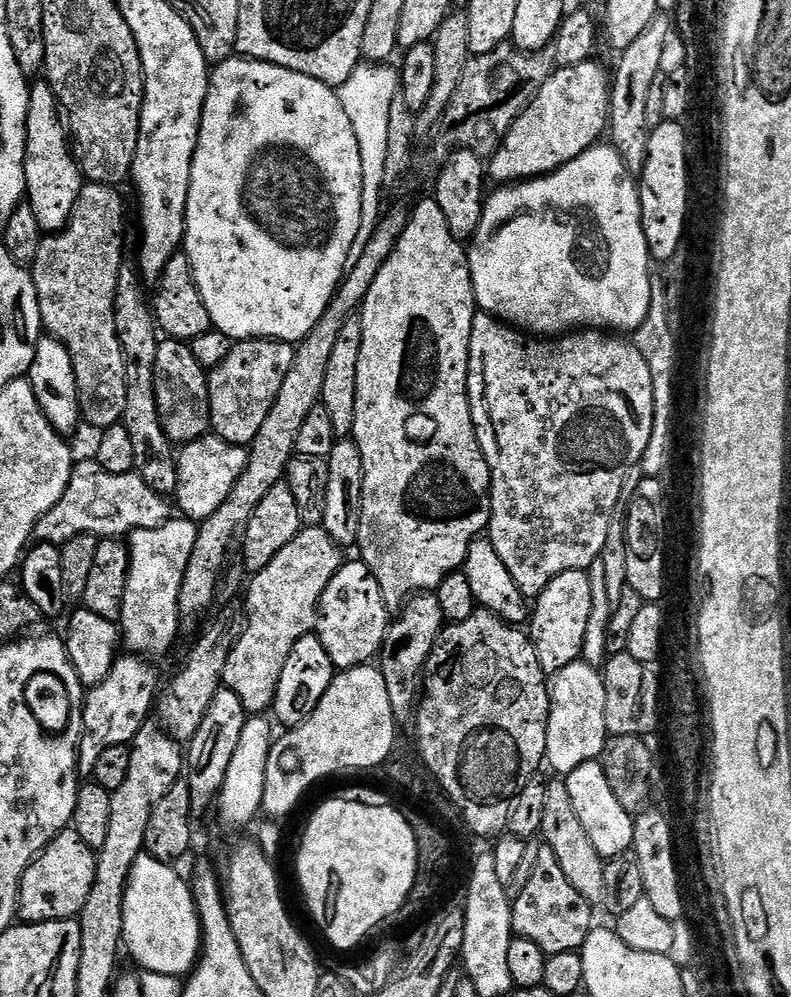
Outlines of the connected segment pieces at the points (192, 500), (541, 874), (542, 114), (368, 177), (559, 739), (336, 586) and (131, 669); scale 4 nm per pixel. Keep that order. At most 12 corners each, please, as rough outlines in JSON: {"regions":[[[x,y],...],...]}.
{"regions":[[[215,434],[176,458],[179,515],[210,518],[242,478],[247,447]],[[537,847],[513,933],[548,956],[583,949],[593,905]],[[557,67],[486,172],[547,176],[609,127],[610,76]],[[361,62],[339,85],[362,154],[355,251],[380,223],[397,69]],[[583,660],[549,679],[545,763],[567,776],[608,735],[601,671]],[[364,561],[341,563],[314,629],[333,669],[367,665],[390,608]],[[116,659],[84,698],[76,766],[91,777],[110,746],[149,723],[156,668]]]}

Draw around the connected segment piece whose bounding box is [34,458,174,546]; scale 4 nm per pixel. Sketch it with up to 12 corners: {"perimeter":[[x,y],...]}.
{"perimeter":[[75,465],[35,539],[124,538],[173,515],[135,471]]}

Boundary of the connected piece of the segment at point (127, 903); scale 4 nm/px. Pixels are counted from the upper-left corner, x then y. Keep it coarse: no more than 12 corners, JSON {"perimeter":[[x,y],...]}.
{"perimeter":[[141,854],[124,887],[123,947],[144,972],[200,959],[189,881]]}

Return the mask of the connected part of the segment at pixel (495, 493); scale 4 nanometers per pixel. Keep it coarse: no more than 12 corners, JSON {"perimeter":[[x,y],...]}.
{"perimeter":[[474,318],[486,536],[535,598],[603,557],[654,430],[604,330]]}

